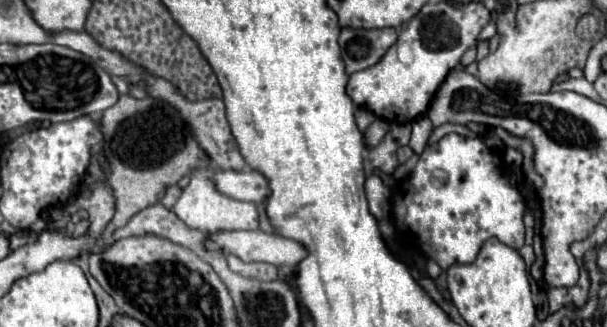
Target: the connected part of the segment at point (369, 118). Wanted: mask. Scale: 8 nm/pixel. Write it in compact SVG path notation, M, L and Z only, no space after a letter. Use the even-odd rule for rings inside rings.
M357 108L357 110L355 110L355 120L357 120L357 126L359 126L361 130L365 130L375 118L377 118L377 116L373 116L367 108Z

